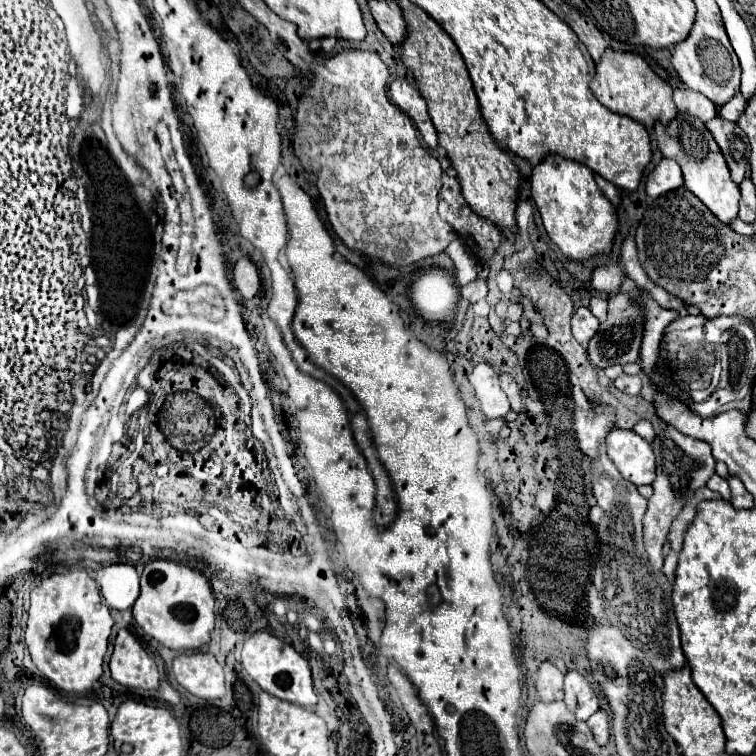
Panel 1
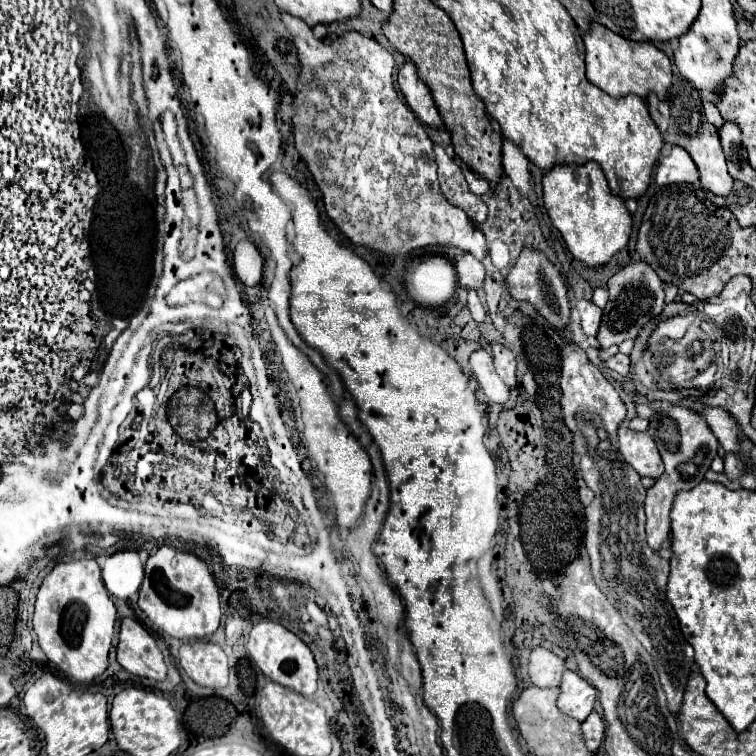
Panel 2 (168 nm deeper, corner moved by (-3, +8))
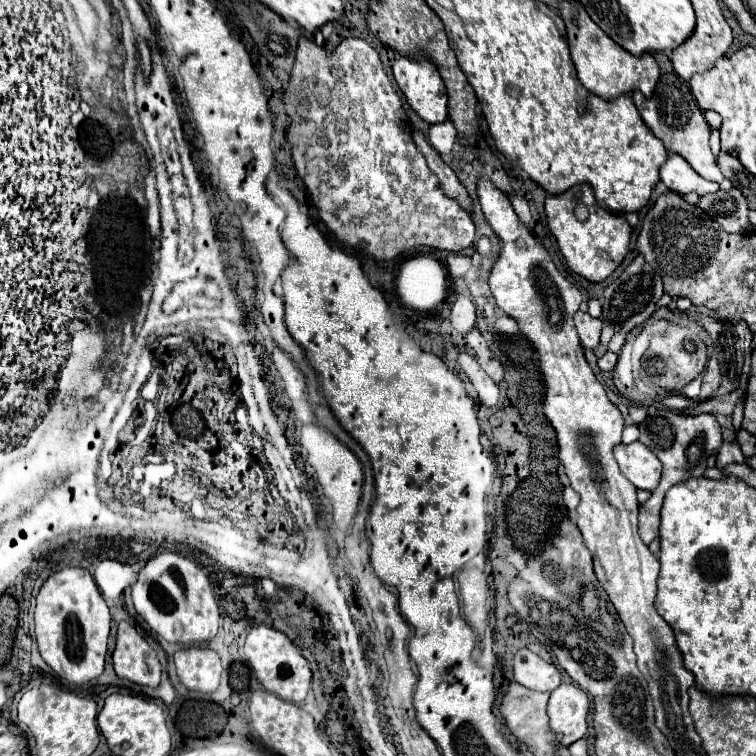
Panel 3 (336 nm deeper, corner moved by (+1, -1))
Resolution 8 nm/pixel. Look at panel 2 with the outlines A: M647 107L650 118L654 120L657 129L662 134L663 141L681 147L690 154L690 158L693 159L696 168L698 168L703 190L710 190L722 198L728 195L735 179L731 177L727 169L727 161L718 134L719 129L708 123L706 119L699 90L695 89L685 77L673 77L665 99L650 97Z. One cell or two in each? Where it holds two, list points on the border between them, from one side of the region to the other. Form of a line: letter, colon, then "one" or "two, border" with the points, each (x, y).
A: one

